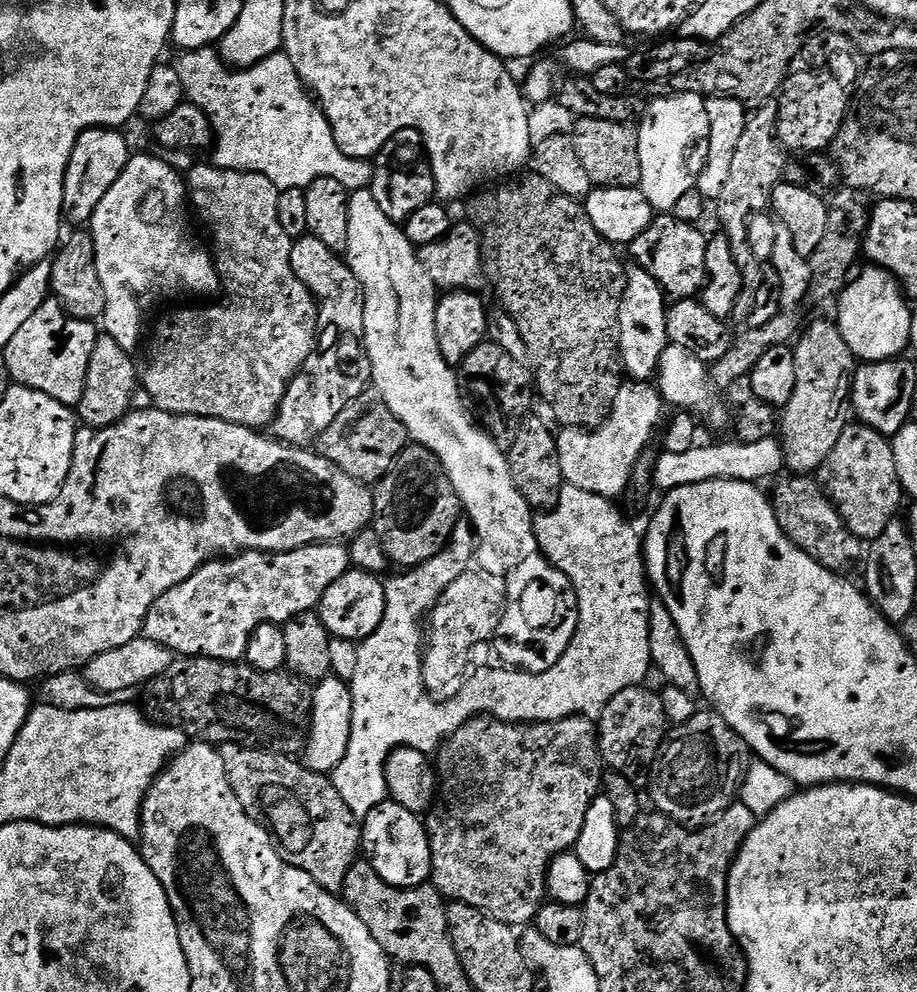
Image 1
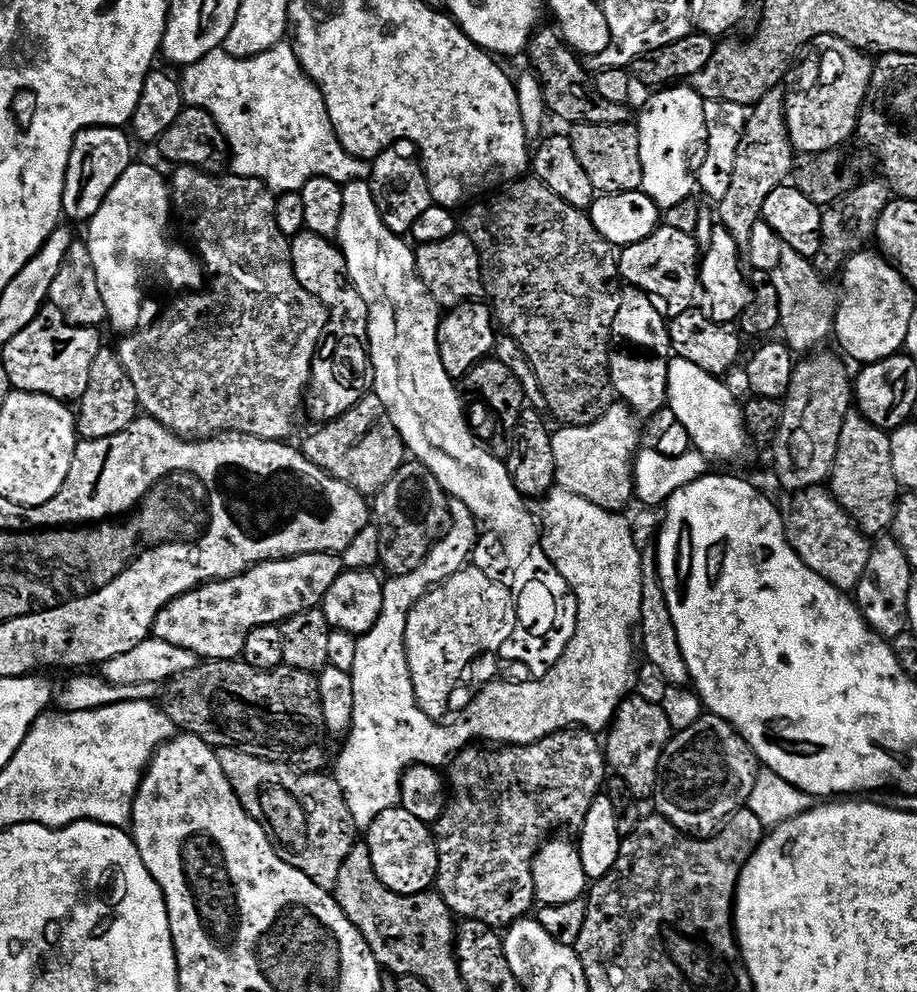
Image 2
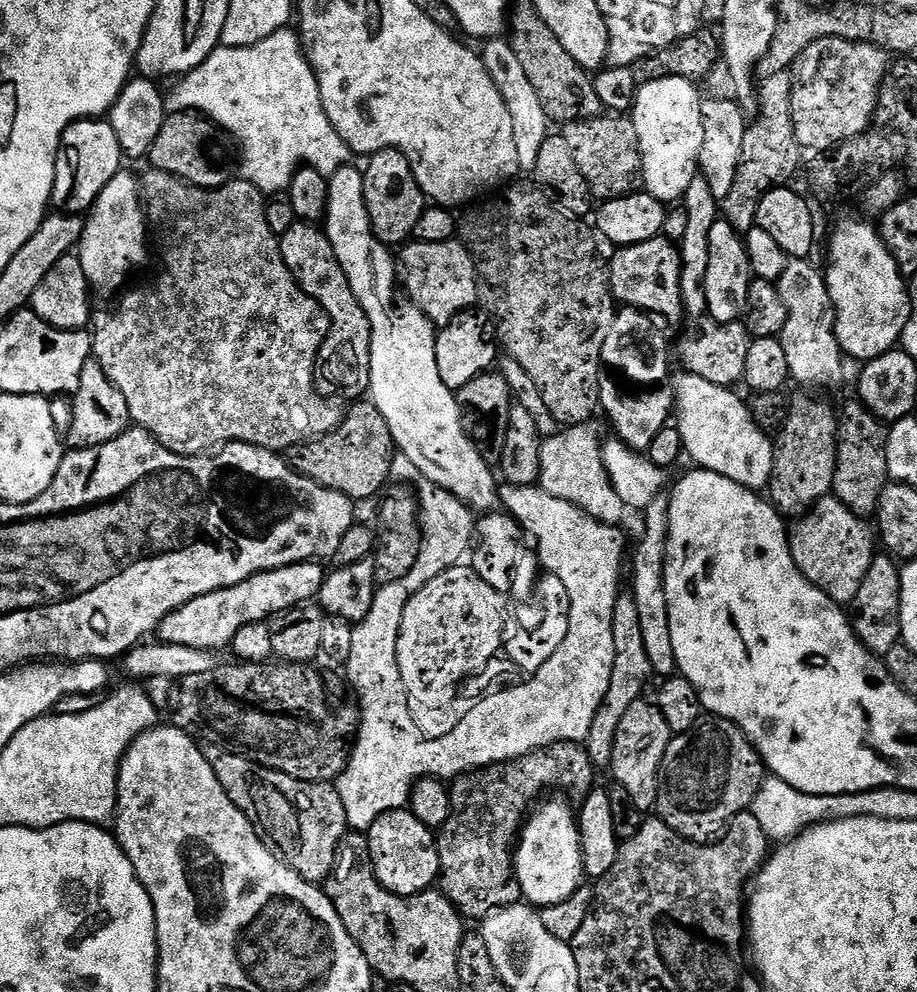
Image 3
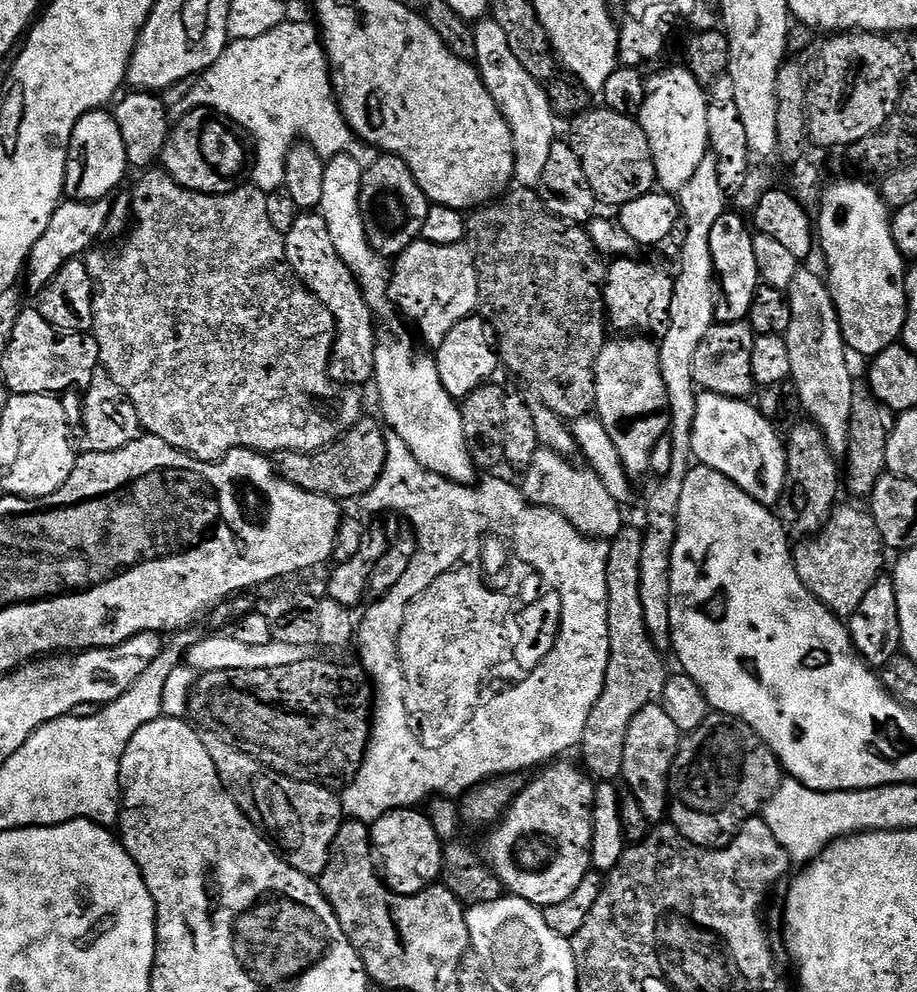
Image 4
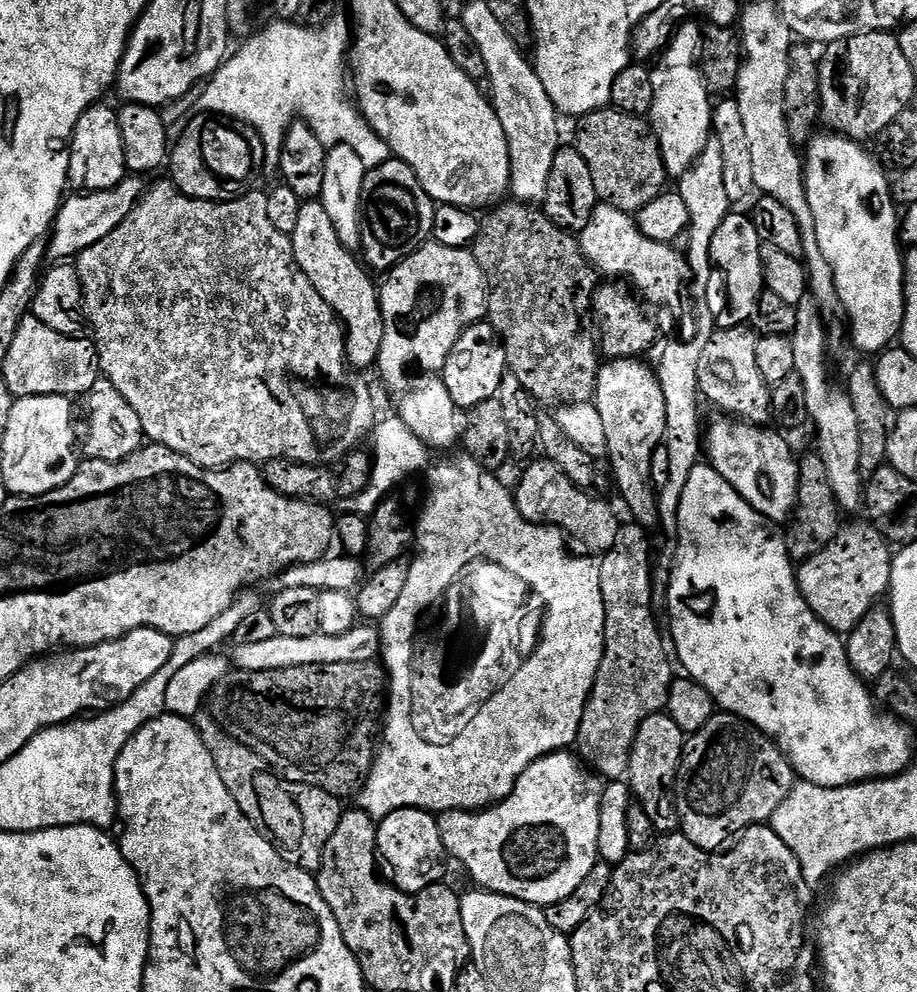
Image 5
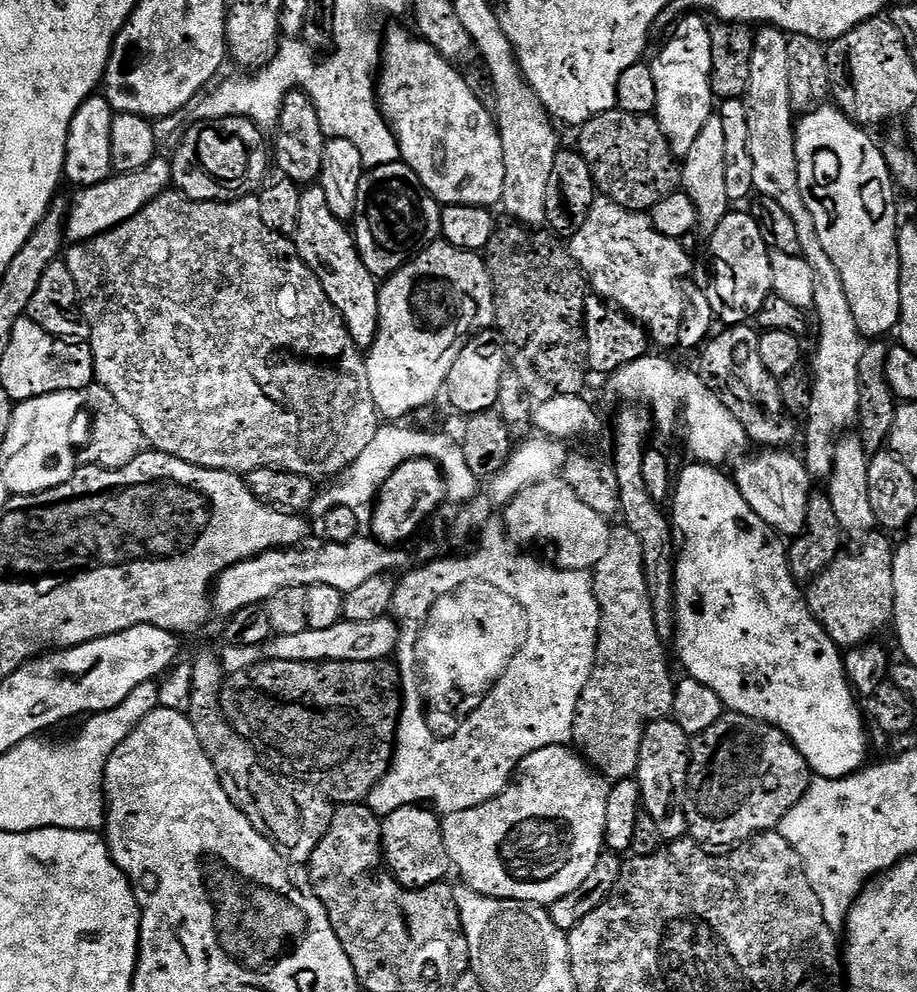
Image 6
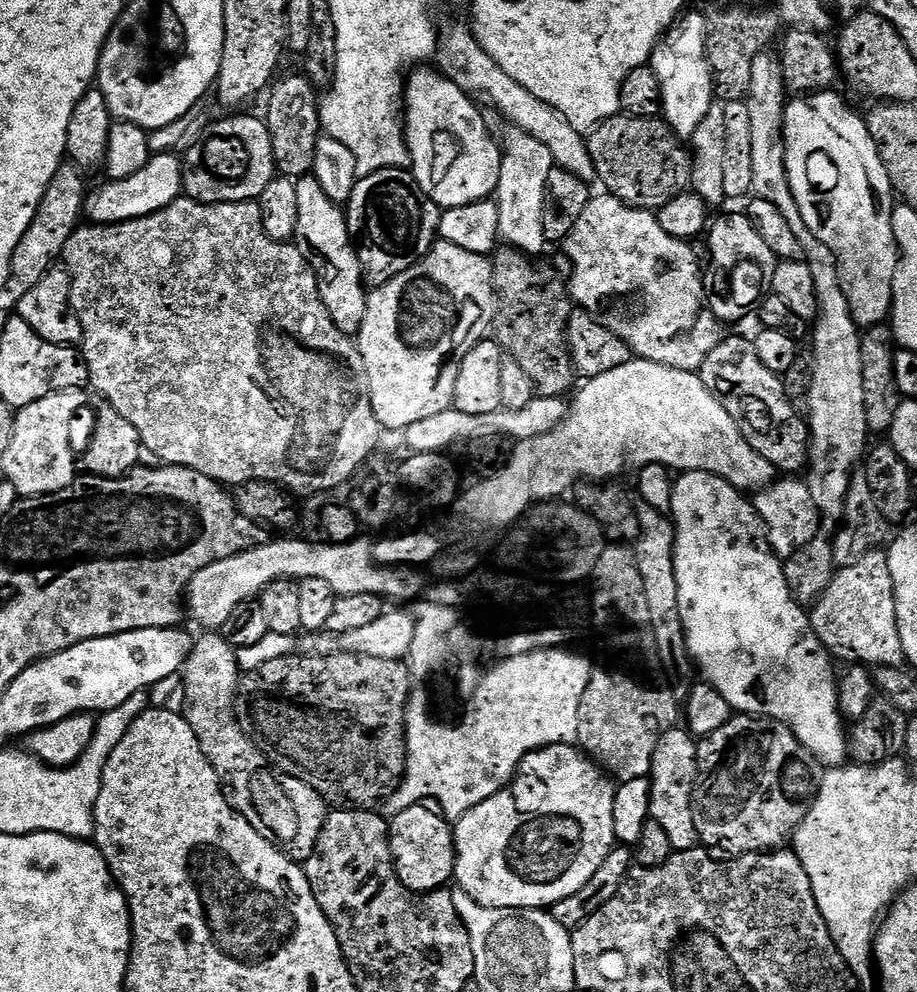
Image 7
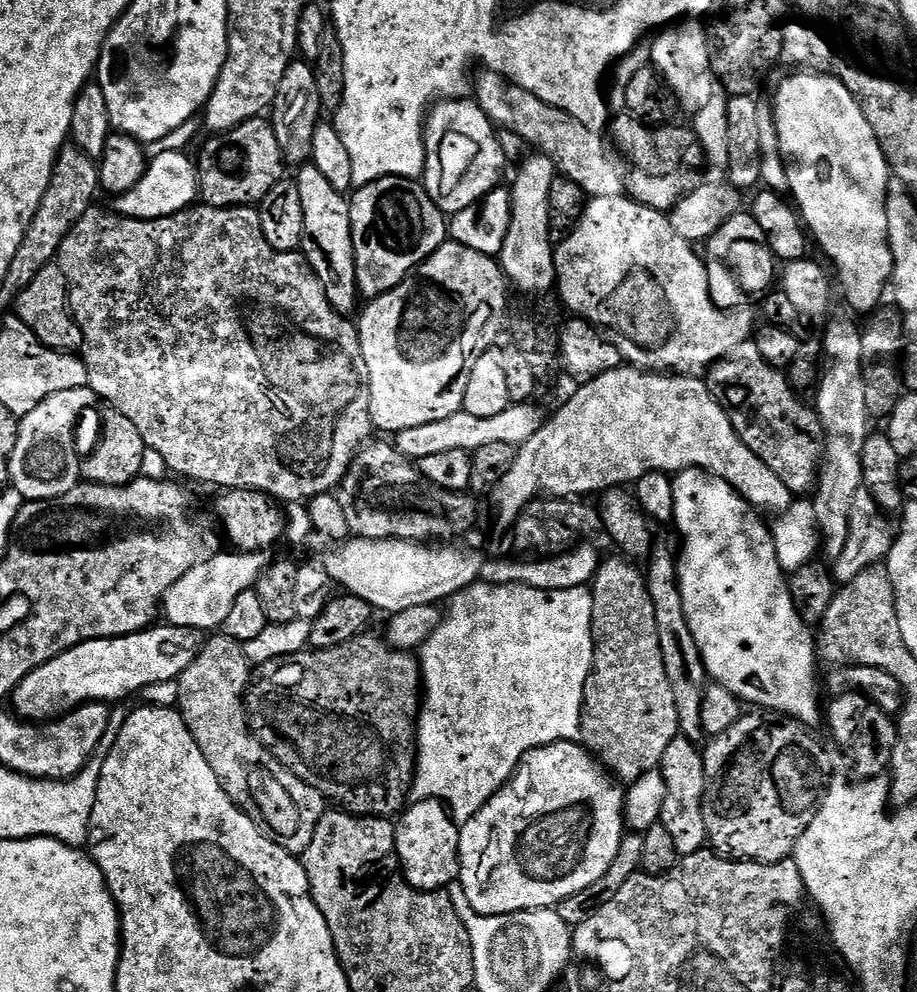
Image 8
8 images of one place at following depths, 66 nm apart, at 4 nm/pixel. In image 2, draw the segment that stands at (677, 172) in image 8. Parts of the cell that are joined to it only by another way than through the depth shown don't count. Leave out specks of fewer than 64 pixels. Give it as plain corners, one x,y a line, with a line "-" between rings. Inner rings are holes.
573,124
570,128
574,154
582,162
594,190
598,194
613,196
619,192
639,192
642,182
642,150
640,149
640,129
631,124

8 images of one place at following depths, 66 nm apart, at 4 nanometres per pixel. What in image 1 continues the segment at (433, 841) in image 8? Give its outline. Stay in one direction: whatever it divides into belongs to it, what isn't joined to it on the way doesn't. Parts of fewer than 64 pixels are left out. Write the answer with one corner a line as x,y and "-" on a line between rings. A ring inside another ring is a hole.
391,798
374,806
374,810
363,817
362,852
376,873
390,886
407,890
429,883
432,851
425,821
417,813
398,806

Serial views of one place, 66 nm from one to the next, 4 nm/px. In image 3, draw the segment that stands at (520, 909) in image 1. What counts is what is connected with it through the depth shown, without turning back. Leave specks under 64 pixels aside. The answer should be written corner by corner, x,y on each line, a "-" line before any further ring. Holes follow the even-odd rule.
569,742
552,744
549,748
539,748
536,752
531,752
529,756
519,756
516,760
508,760
504,764
492,764
489,768
478,768
475,772
465,772
455,777
457,780
450,784
450,815
438,832
440,850
438,888
459,910
461,917
487,918
502,908
521,903
512,845
522,824
520,808
526,807
528,800
534,799
543,788
573,788
574,791
580,792
579,794
587,793
593,787
592,775
594,769
592,760
588,757
587,747
580,742

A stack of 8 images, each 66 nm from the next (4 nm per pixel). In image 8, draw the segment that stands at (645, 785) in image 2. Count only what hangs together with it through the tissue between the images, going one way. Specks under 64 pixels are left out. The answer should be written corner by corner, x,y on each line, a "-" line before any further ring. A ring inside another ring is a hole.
677,734
674,742
666,746
666,754
662,754
658,770
666,786
659,824
666,826
670,838
674,838
674,850
678,850
681,858
705,851
708,835
700,812
704,801
704,757
701,749
693,741

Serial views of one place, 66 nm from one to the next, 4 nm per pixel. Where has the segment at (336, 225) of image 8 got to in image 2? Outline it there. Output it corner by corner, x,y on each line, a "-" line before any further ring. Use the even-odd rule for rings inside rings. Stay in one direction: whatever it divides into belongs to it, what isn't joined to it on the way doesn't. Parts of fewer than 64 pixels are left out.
307,230
291,237
292,265
298,282
324,303
330,313
326,338
312,359
312,378
306,393
306,416
316,422
337,420
373,387
372,358
368,355
368,309
350,286
348,267
339,247
329,237

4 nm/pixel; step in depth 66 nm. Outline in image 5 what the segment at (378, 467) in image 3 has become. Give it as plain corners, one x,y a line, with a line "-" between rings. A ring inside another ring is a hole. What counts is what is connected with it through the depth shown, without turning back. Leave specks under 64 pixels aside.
353,450
343,460
331,465
300,464
297,460
274,458
262,465
264,481
278,494
289,496
292,500
311,500
313,504
332,506
332,503
343,502
358,495
367,486
371,476
372,459
366,451

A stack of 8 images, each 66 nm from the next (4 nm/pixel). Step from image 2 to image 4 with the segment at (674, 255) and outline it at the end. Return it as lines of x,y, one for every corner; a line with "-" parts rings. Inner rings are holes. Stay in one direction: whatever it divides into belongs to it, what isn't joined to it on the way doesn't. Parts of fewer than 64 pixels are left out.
616,258
607,265
602,281
602,299
606,309
606,320
620,334
651,334
659,338
670,326
670,308
676,281
673,273
660,264
647,264
637,258

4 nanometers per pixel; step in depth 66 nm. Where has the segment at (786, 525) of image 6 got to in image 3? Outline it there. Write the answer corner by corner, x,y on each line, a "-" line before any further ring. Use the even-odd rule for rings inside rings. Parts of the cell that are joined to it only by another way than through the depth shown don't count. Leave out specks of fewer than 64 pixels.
691,374
675,377
674,380
674,420
680,430
687,459
692,459
697,469
714,474
722,474
734,482
753,490
764,490
772,483
774,470
774,440
769,433
756,425
752,417
751,407
735,396
732,388
723,388
714,382
706,382
706,378
698,378

